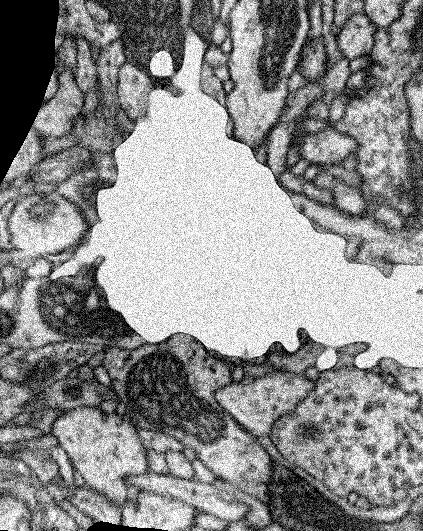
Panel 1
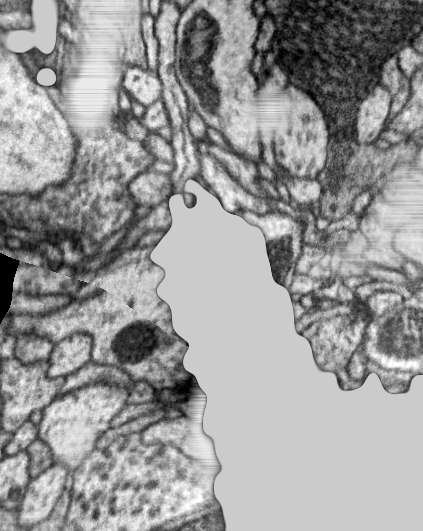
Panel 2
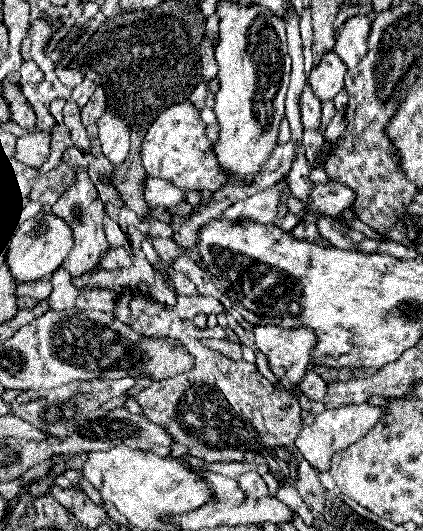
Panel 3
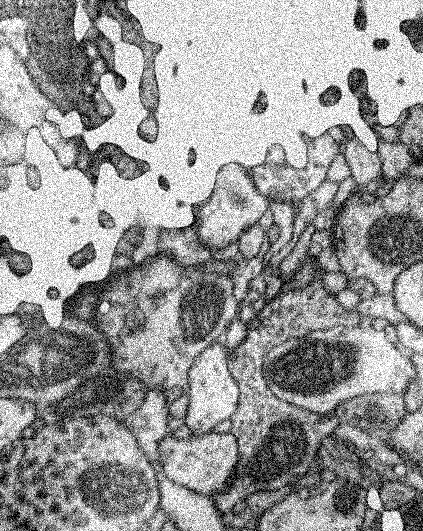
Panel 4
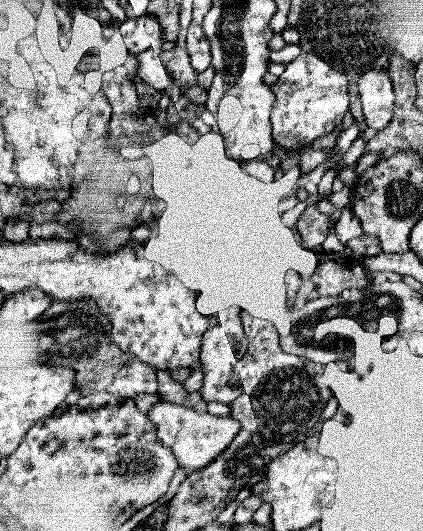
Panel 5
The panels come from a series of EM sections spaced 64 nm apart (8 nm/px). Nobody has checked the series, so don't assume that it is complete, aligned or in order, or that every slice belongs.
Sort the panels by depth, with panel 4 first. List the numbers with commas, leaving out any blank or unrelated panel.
4, 5, 1, 3, 2

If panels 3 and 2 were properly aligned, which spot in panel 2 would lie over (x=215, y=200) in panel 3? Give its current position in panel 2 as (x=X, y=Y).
(x=274, y=201)

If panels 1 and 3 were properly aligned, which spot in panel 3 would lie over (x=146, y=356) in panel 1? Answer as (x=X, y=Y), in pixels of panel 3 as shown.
(x=183, y=392)

